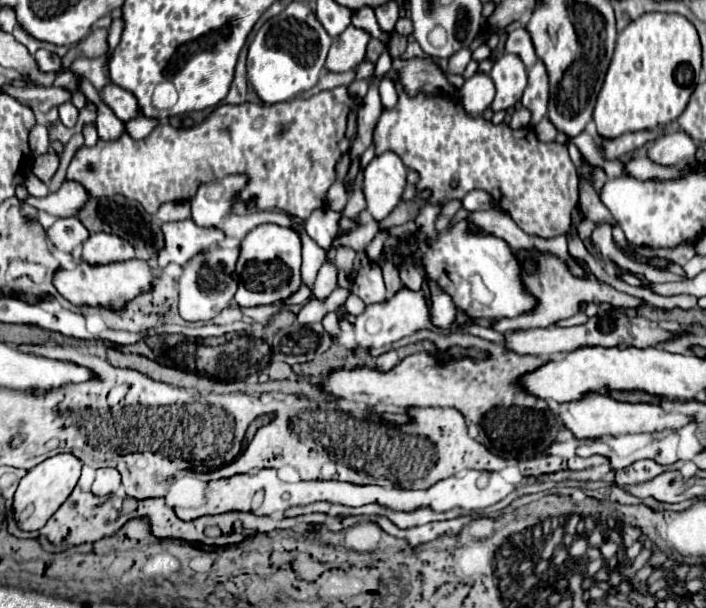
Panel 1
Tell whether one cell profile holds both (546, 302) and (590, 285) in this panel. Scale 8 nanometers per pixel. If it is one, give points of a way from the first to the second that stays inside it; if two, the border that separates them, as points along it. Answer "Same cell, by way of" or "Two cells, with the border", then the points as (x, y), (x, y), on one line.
Same cell, by way of (568, 288)

